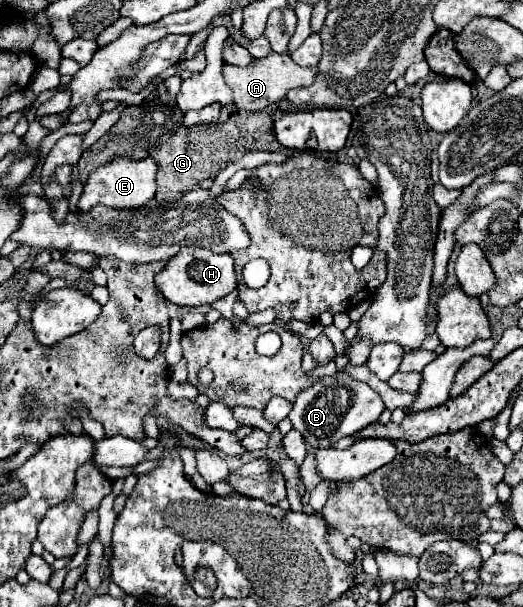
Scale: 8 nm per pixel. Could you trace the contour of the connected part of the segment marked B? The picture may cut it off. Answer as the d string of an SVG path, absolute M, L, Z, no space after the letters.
M335 374L317 380L309 390L301 392L293 402L289 420L311 448L329 448L343 436L357 434L361 428L377 422L383 410L383 400L365 382L357 382L347 374Z

